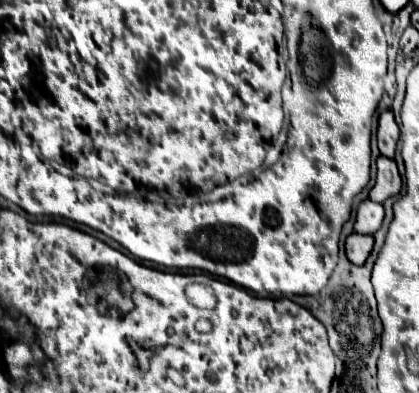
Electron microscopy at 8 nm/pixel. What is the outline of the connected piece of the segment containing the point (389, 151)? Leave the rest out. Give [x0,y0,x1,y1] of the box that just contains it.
[378,110,400,158]

